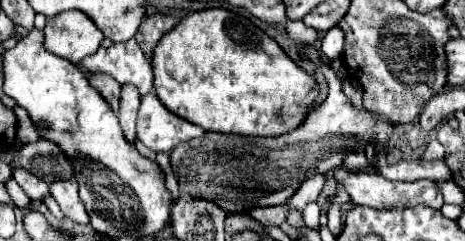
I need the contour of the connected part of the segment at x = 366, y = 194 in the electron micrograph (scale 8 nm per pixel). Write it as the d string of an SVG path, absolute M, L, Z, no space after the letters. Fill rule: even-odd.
M343 167L335 173L337 183L343 183L347 193L351 195L351 201L355 205L367 205L367 207L375 207L375 209L395 209L395 207L413 207L413 205L427 205L433 209L441 209L443 205L443 195L439 191L439 185L431 179L421 179L421 181L389 181L377 173L367 173L367 171L359 171L359 173L349 173Z

